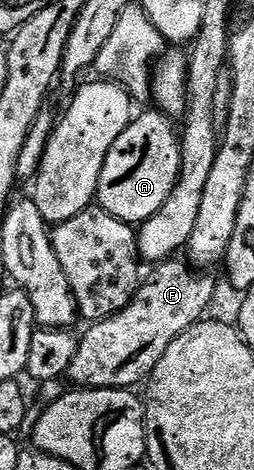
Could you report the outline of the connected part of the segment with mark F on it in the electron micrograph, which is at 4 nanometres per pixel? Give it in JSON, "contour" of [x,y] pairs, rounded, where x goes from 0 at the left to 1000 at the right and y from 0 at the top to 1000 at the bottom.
{"contour":[[[669,551],[638,555],[614,566],[602,591],[575,596],[543,613],[524,630],[524,643],[484,662],[437,670],[402,683],[370,683],[346,694],[350,702],[335,711],[315,711],[295,760],[280,766],[280,777],[264,791],[264,809],[276,821],[307,828],[524,828],[539,817],[567,813],[598,794],[610,772],[642,764],[642,747],[689,730],[720,704],[736,704],[752,694],[795,681],[831,645],[835,628],[858,606],[858,591],[823,589],[819,579],[780,577],[740,553]]]}

